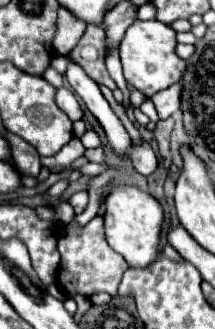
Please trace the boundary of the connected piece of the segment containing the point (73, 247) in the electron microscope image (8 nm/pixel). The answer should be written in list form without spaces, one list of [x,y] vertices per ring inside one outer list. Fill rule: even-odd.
[[[95,215],[87,225],[79,225],[73,217],[67,225],[57,225],[57,249],[61,253],[61,265],[57,271],[57,285],[65,291],[67,297],[83,295],[91,297],[95,293],[109,293],[111,297],[117,295],[117,287],[121,283],[123,273],[129,269],[125,259],[115,253],[103,235],[103,217]]]

